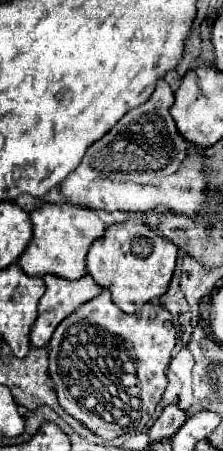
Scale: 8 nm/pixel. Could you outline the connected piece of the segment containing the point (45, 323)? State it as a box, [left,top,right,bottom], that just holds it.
[31,275,101,347]

